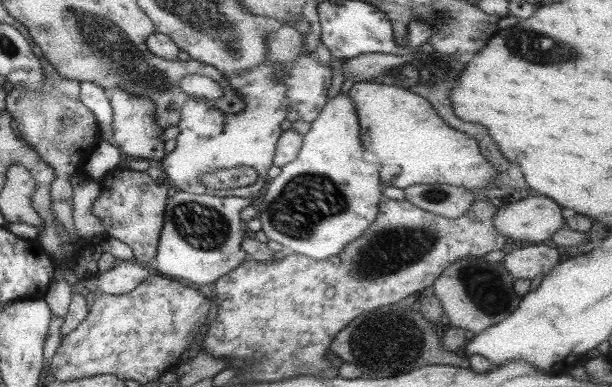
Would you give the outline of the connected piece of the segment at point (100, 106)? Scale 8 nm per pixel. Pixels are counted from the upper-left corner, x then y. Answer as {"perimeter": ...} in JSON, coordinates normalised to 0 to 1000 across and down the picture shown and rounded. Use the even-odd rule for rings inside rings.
{"perimeter":[[[129,214],[129,258],[152,292],[162,336],[162,359],[185,370],[183,362],[183,279],[176,238],[149,214]]]}

